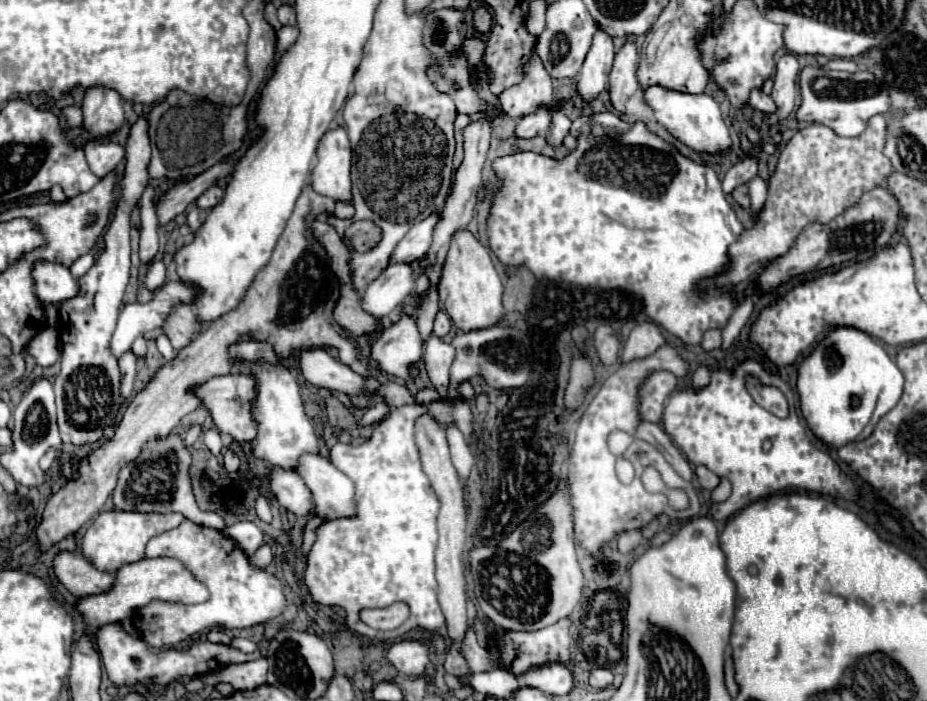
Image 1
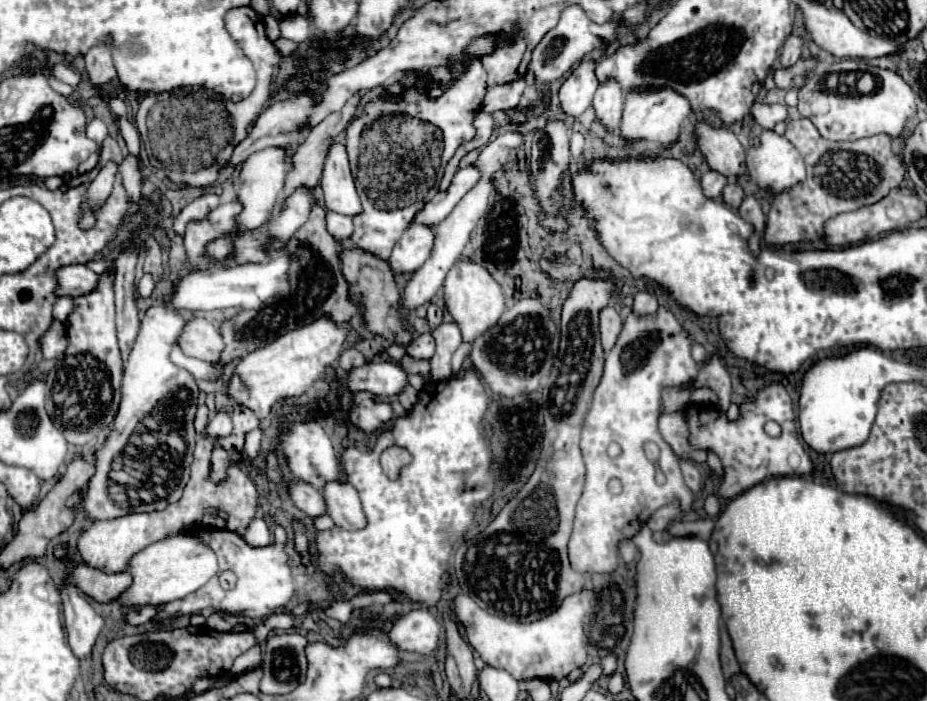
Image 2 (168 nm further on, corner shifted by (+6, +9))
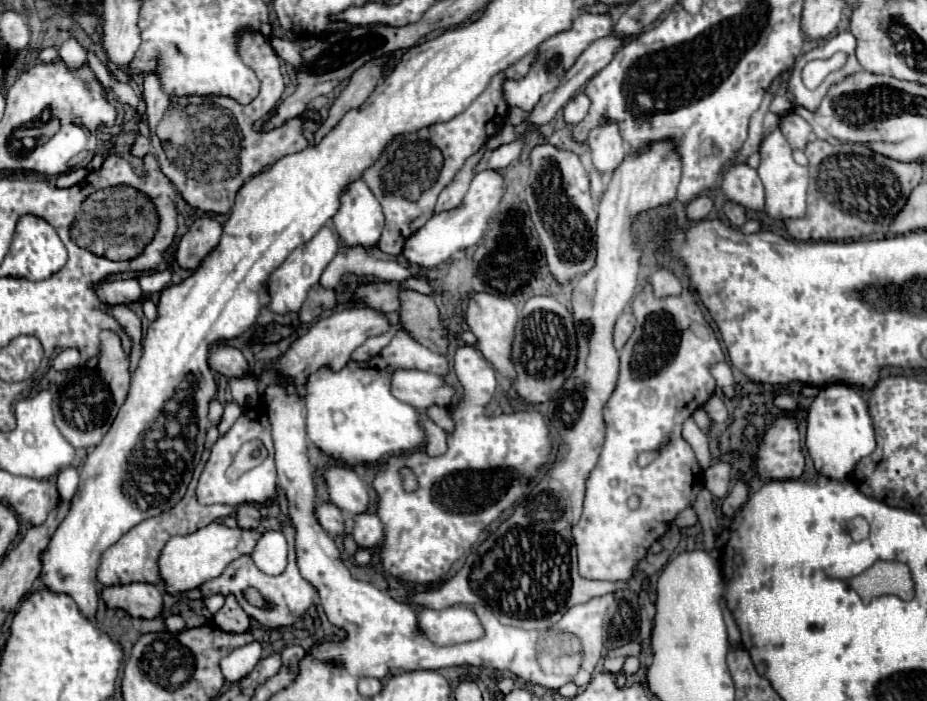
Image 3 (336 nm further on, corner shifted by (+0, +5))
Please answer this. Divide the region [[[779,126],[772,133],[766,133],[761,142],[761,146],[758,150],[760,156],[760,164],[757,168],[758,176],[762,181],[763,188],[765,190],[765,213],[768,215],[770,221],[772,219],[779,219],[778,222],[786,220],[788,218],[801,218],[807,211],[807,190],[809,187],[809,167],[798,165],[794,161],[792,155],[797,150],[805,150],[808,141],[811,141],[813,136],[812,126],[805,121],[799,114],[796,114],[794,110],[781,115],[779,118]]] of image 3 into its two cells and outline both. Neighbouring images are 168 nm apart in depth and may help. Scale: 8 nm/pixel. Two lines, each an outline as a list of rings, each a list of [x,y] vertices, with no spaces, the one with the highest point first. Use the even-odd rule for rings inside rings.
[[[794,110],[786,113],[786,115],[781,115],[779,122],[778,128],[790,142],[790,146],[794,151],[805,150],[808,141],[814,138],[812,126],[799,114],[796,114]]]
[[[776,128],[772,133],[766,133],[758,150],[760,156],[760,164],[757,168],[758,176],[762,181],[765,190],[765,213],[768,215],[770,221],[772,219],[779,219],[778,222],[788,218],[801,218],[807,211],[807,190],[809,187],[809,167],[798,165],[794,161],[794,149],[791,148],[790,142],[784,137],[779,128]]]

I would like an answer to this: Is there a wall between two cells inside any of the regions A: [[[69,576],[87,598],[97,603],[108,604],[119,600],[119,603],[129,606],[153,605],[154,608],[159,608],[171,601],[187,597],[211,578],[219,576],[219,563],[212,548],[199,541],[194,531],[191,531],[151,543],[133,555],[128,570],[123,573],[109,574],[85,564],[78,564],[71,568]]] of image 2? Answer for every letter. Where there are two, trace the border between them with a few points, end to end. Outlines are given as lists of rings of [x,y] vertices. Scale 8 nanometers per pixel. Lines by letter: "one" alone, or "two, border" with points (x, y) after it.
A: two, border (128, 570), (132, 582), (119, 599)

